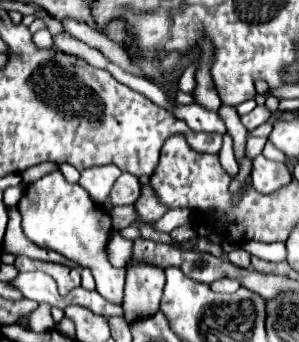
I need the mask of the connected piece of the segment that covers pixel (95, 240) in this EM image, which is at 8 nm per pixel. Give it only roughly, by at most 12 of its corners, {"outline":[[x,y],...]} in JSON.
{"outline":[[60,172],[18,202],[28,240],[90,268],[122,304],[126,270],[104,252],[112,232],[80,184]]}

